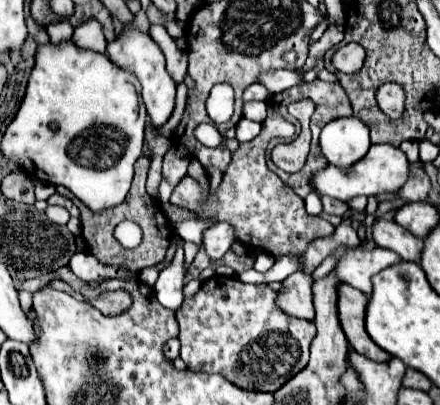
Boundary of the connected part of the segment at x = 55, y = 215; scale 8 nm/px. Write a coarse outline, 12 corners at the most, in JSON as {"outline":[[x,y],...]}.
{"outline":[[47,207],[45,213],[53,223],[67,225],[69,211]]}

